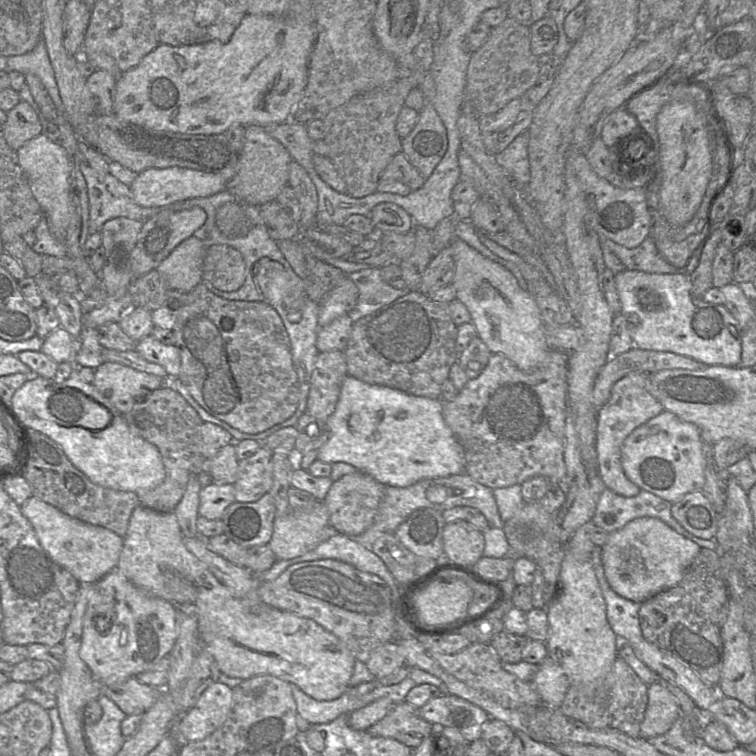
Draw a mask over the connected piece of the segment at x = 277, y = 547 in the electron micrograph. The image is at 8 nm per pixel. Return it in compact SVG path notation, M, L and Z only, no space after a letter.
M322 501L307 509L290 510L275 518L273 535L268 543L277 561L302 556L315 549L319 544L338 533L330 524L329 512Z

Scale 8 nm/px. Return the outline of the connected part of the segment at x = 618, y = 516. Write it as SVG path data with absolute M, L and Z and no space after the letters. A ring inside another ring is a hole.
M605 489L600 495L591 521L605 531L614 532L637 518L654 517L665 522L679 534L693 540L700 548L716 549L718 544L716 536L705 540L689 533L672 516L672 504L645 490L641 490L633 497L624 497L610 489Z

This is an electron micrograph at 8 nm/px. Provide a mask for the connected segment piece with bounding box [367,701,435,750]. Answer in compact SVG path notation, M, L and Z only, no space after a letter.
M404 701L394 705L367 732L372 736L395 739L414 750L432 735L434 729L421 717L419 708Z

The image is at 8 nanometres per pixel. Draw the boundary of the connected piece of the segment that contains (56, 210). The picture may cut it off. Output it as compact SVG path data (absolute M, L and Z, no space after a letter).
M41 133L23 144L18 149L17 155L31 192L47 218L51 234L58 241L66 244L68 228L74 215L74 206L70 189L71 164L65 149L58 142L50 140Z

